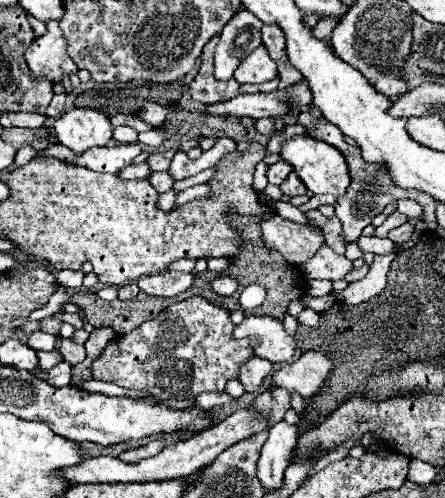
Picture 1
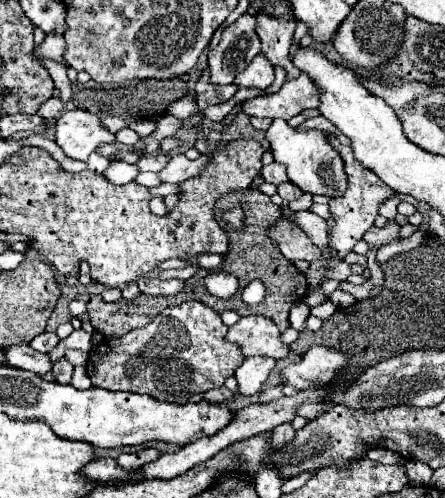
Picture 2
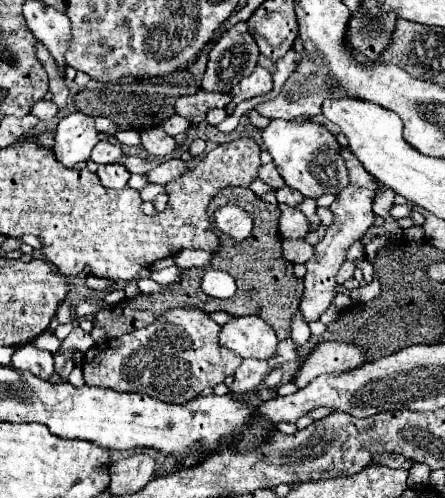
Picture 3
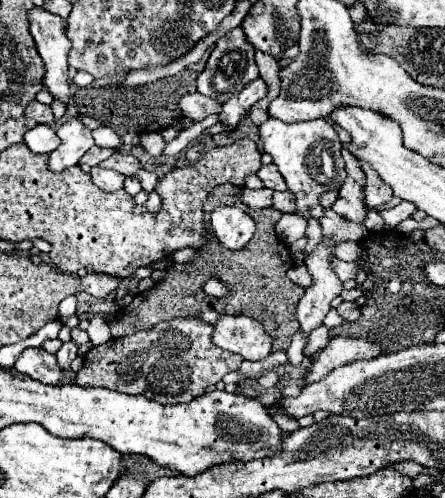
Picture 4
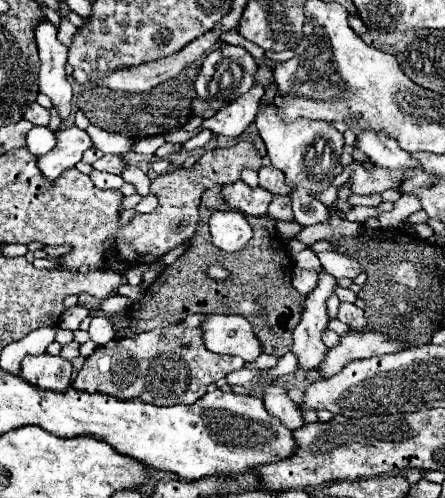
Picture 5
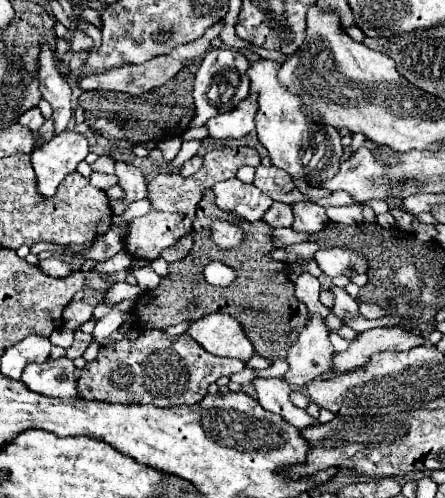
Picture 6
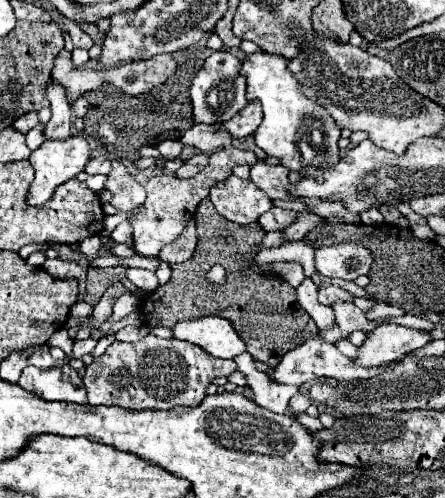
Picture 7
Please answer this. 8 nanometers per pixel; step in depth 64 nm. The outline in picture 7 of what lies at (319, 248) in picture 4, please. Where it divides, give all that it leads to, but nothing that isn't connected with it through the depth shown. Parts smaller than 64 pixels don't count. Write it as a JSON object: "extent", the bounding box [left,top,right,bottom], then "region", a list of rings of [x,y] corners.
{"extent":[270,332,378,386],"region":[[[320,332],[312,334],[304,344],[296,346],[294,350],[286,352],[276,368],[276,372],[270,376],[278,382],[284,384],[294,384],[294,386],[302,386],[302,384],[310,384],[310,382],[318,382],[320,378],[334,378],[334,380],[360,380],[360,378],[370,378],[372,374],[376,374],[378,368],[356,368],[354,364],[348,364],[348,358],[342,356],[334,344],[326,342]]]}

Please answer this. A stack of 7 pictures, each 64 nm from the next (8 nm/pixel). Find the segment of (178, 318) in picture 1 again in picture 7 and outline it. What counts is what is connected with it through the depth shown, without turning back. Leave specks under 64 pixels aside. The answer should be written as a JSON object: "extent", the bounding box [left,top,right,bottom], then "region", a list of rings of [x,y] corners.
{"extent":[82,334,234,410],"region":[[[146,334],[134,344],[110,344],[104,354],[94,358],[94,362],[86,366],[82,382],[86,388],[88,404],[94,406],[104,404],[130,410],[170,410],[174,406],[198,406],[206,396],[208,384],[218,376],[230,376],[234,370],[234,360],[214,358],[208,352],[200,350],[196,344],[178,338],[164,340],[154,334]]]}

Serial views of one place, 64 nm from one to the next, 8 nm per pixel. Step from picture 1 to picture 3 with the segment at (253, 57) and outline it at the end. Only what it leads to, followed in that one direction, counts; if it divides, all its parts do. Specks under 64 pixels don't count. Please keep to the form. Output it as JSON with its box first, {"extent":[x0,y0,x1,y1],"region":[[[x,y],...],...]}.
{"extent":[228,66,272,114],"region":[[[256,66],[254,72],[246,78],[242,78],[238,82],[238,86],[232,90],[232,106],[228,106],[228,114],[232,114],[234,106],[246,98],[252,98],[252,96],[260,96],[264,92],[272,90],[272,74],[264,68],[264,66]]]}

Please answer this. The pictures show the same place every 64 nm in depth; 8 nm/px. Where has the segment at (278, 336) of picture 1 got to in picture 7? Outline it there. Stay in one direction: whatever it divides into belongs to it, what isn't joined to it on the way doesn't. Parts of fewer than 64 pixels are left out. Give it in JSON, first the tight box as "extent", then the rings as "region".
{"extent":[174,316,246,358],"region":[[[204,316],[178,322],[174,326],[174,338],[188,340],[216,358],[234,358],[246,352],[244,340],[222,316]]]}

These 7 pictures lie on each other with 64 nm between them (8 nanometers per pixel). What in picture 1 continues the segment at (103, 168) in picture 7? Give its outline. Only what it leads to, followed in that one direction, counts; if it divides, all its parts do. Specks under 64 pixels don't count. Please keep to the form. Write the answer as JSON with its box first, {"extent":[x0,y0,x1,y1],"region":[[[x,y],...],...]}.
{"extent":[148,150,176,170],"region":[[[166,150],[166,152],[162,152],[162,154],[154,152],[154,154],[148,158],[148,164],[150,164],[152,170],[168,170],[174,154],[176,154],[176,150]]]}

